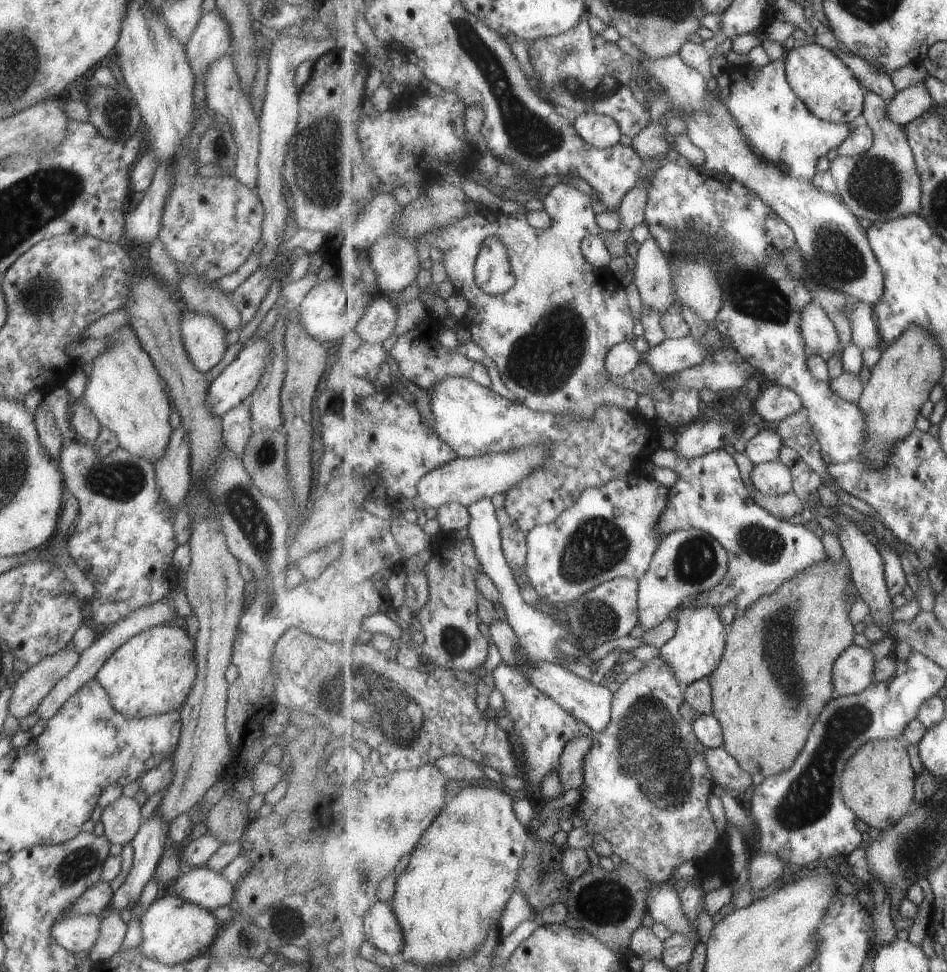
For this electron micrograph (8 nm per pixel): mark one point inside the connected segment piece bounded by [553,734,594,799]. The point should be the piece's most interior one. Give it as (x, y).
(570, 770)

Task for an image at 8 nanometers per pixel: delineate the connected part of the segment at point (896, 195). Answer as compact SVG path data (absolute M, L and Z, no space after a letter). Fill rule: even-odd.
M871 90L867 91L863 116L874 132L875 142L849 166L851 174L848 180L843 180L843 164L839 164L839 158L831 166L842 200L856 217L867 218L873 223L889 222L900 216L918 213L922 207L922 178L913 149L904 128L889 118L888 106L889 102L884 98Z

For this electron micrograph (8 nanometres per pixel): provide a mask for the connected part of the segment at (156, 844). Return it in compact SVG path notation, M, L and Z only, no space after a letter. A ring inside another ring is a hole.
M154 812L147 821L143 821L139 830L135 833L135 836L130 840L130 844L133 849L132 865L130 871L126 875L122 885L117 890L112 892L112 897L109 904L109 909L115 911L117 914L120 910L130 909L136 904L143 890L143 886L149 882L151 876L153 876L155 867L159 862L164 842L167 840L168 826L167 824L155 815Z

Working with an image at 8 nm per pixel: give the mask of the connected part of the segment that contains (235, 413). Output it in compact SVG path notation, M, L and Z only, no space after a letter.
M246 396L237 406L230 408L220 416L224 446L239 458L252 433L252 422L250 420L251 401L252 398Z

